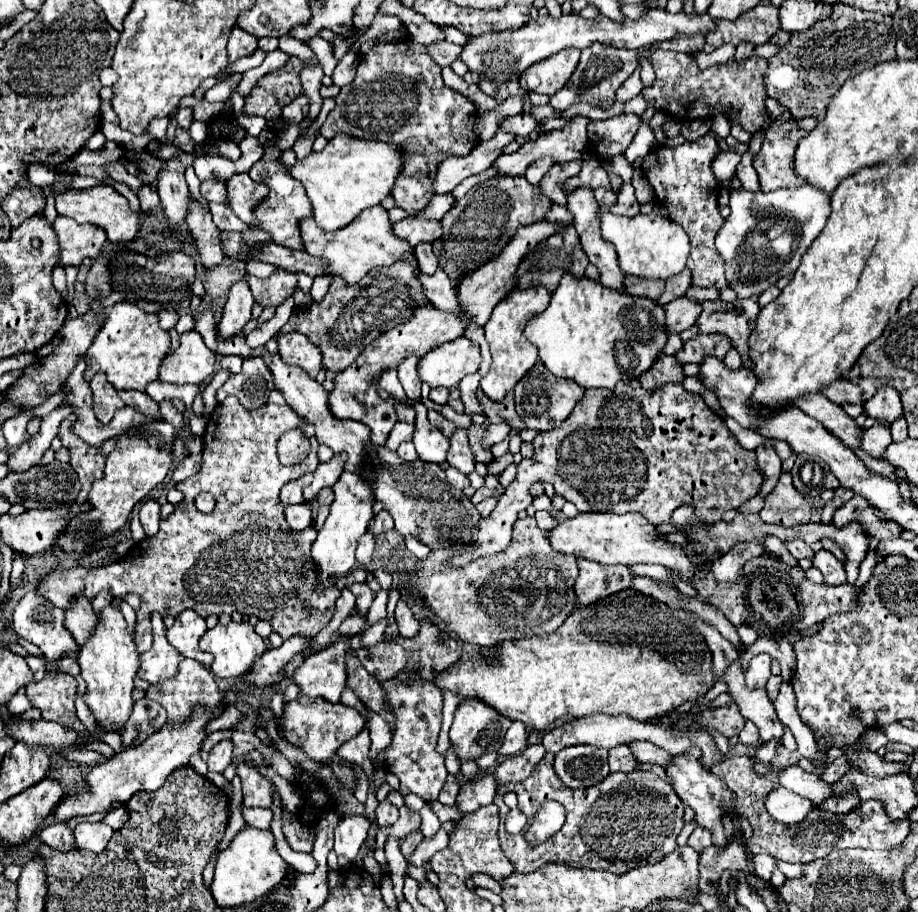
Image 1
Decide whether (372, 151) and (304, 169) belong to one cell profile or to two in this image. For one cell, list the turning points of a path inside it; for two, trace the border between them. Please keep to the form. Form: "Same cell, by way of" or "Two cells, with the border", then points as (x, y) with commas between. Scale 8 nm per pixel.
Same cell, by way of (305, 170)

